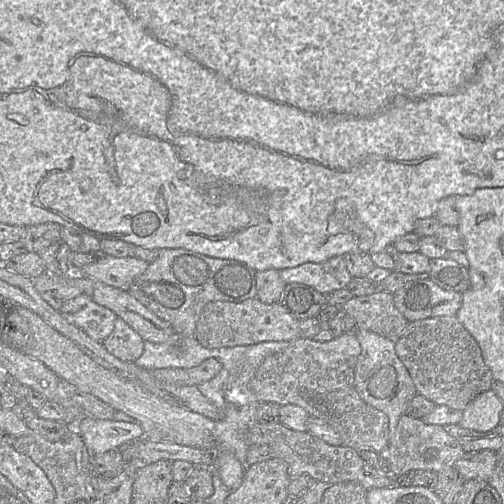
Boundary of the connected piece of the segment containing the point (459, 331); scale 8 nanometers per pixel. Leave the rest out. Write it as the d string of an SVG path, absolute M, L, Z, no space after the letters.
M439 316L409 322L395 342L396 354L408 370L420 394L436 406L463 411L479 394L491 389L495 380L485 364L475 339L456 316Z

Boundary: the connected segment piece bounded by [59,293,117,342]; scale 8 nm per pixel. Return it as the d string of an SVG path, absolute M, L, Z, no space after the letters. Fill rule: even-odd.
M85 293L64 303L59 312L69 323L97 342L102 342L110 335L117 317L113 311L97 304Z

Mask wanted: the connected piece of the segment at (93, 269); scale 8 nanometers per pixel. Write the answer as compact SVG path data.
M101 255L95 261L82 267L82 274L106 285L128 290L134 279L143 273L148 262L136 256L114 257Z

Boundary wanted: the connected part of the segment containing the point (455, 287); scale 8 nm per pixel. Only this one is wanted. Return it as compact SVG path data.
M447 258L431 259L429 278L446 291L463 293L470 287L468 269Z

